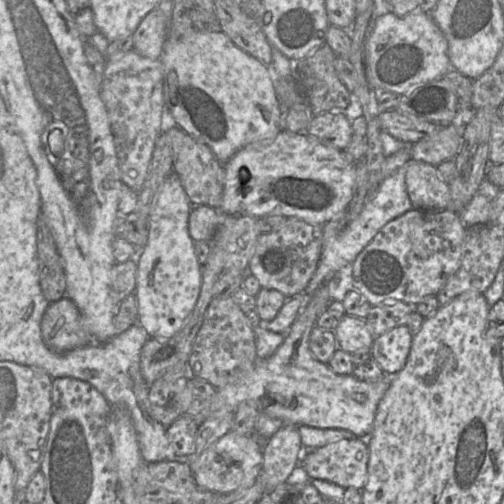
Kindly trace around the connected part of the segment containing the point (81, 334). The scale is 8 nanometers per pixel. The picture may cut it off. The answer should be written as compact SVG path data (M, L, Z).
M67 297L49 304L41 320L41 335L45 345L56 353L91 344L78 308Z

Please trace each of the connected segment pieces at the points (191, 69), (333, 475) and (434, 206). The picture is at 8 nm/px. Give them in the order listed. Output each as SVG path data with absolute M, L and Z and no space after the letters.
M170 29L169 35L160 55L160 60L164 68L164 101L165 109L173 118L173 127L178 127L185 133L194 137L196 140L206 144L214 153L219 162L223 165L231 159L240 149L252 144L261 143L272 140L281 130L281 119L284 110L279 101L274 82L272 81L267 65L260 62L244 50L236 46L232 40L223 32L205 32L201 30L194 30L189 34L185 34L178 39L171 39Z
M353 437L303 451L300 465L313 480L325 480L345 489L352 487L361 490L368 478L368 461L369 447L366 438Z
M410 159L406 166L406 188L412 209L443 210L451 202L451 193L437 167Z

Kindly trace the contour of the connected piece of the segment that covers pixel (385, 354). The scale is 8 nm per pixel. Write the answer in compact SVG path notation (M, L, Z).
M401 325L375 337L370 353L384 373L395 375L404 368L413 334L408 325Z

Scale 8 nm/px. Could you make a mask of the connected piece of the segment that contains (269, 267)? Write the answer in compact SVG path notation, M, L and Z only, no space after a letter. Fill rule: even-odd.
M288 217L277 229L262 233L257 241L254 255L249 261L247 272L256 277L264 289L275 289L286 297L304 291L317 268L323 245L321 225Z

